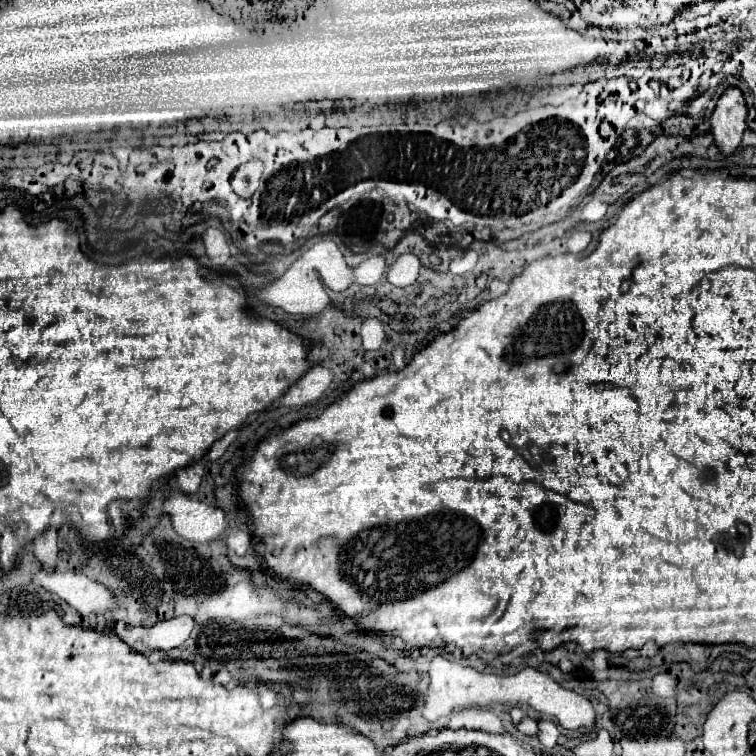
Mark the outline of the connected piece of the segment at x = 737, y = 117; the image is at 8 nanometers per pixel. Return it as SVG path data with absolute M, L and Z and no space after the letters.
M731 86L721 94L711 114L711 134L715 138L717 148L725 156L733 154L739 148L741 136L747 130L745 120L747 120L747 106L743 94L739 88Z

